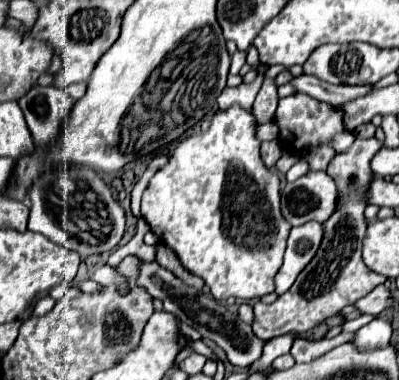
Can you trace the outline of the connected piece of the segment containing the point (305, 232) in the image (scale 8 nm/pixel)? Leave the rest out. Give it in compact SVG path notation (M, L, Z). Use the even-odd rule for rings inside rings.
M307 222L305 226L291 228L285 258L283 258L283 264L275 276L275 294L283 294L287 288L291 288L291 284L295 282L299 272L315 256L321 236L323 236L321 232L323 232L323 228L313 226L313 222Z

